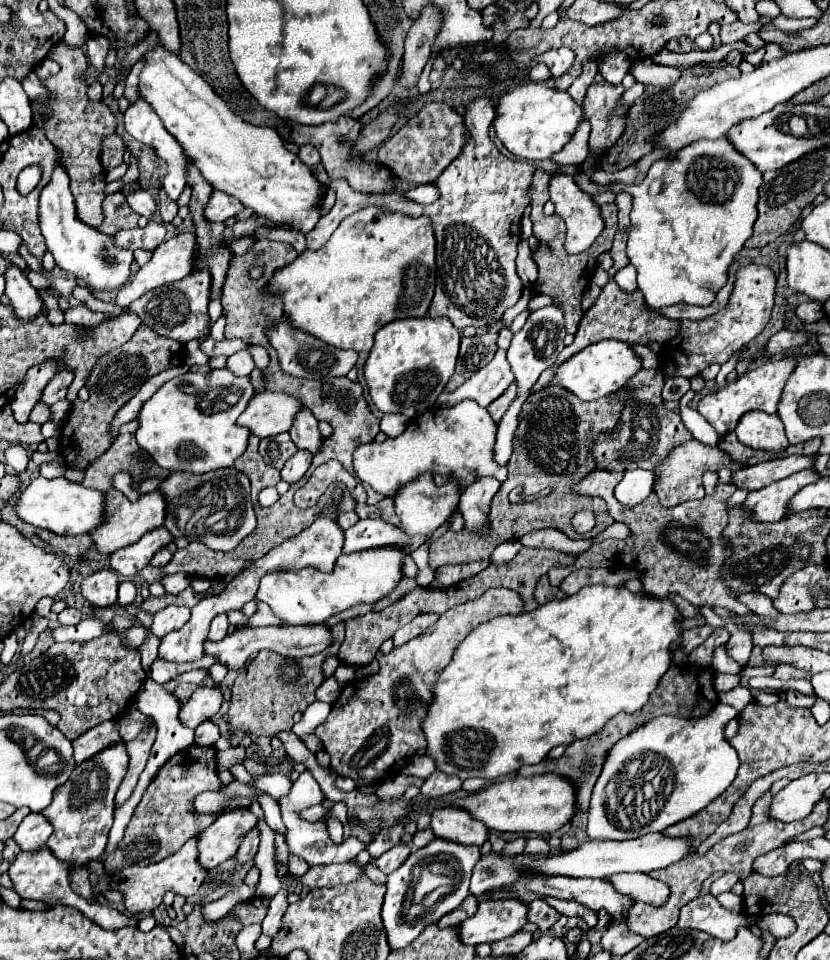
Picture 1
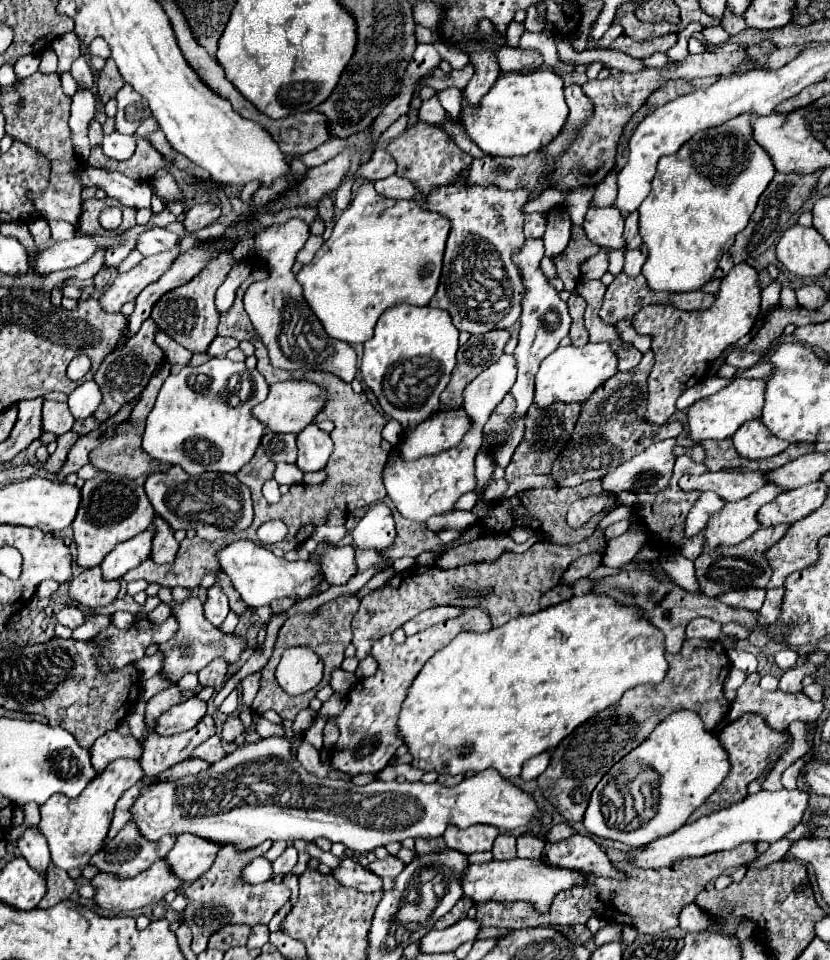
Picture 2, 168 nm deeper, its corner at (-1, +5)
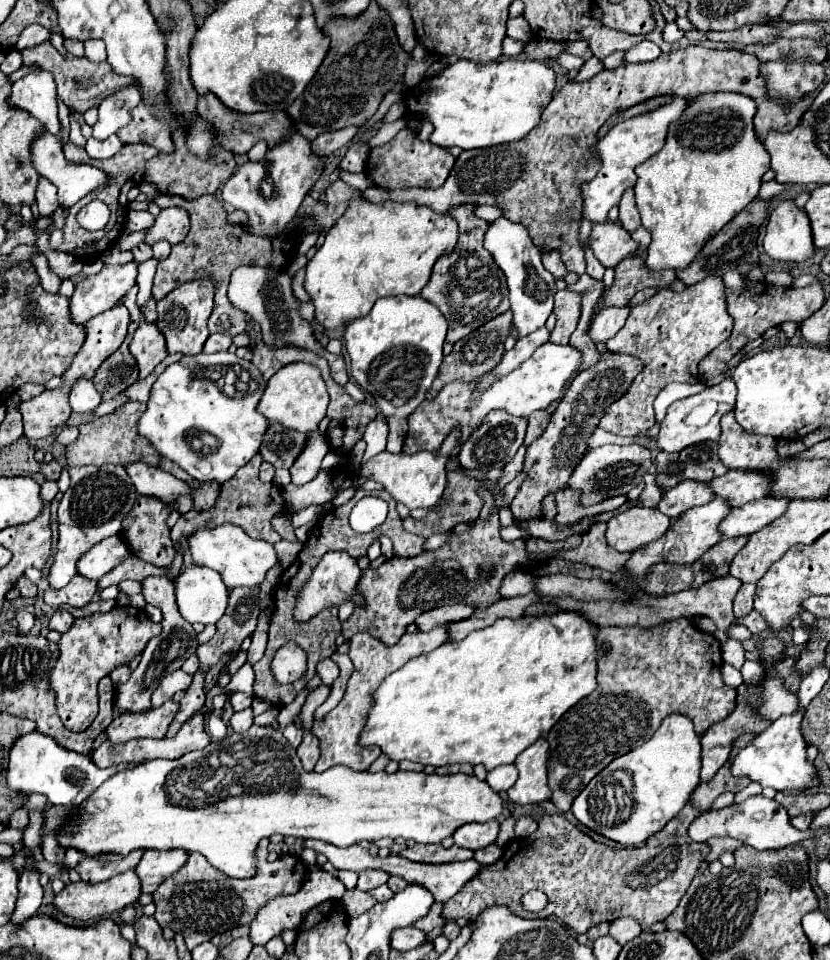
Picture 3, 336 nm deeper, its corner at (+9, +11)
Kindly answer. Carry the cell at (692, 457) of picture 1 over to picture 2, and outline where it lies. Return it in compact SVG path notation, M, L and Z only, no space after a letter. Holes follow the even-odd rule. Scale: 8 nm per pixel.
M669 438L663 442L653 444L639 456L623 462L619 468L609 472L601 482L603 488L617 494L621 490L639 492L661 492L669 486L673 476L675 454L673 448L677 446L677 438Z

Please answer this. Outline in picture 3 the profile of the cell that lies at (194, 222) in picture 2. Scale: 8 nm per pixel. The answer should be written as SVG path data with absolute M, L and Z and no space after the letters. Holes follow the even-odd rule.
M165 208L155 218L155 224L147 230L143 242L147 246L153 246L159 240L169 242L171 246L183 242L185 234L189 232L189 216L181 208Z

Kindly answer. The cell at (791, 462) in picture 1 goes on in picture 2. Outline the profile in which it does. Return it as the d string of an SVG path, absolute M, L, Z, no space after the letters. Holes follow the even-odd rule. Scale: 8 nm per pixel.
M719 470L701 476L683 476L679 486L683 490L713 490L723 500L735 502L767 484L767 472L739 472L739 470Z

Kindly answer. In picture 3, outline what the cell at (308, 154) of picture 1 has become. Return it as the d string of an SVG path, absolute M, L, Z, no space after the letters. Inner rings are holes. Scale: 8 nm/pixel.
M351 126L351 128L343 128L343 130L339 130L339 132L319 134L319 136L311 142L311 146L313 146L313 150L315 150L317 154L321 154L321 156L325 158L325 156L331 156L331 154L335 154L337 150L341 150L345 144L349 144L349 142L355 138L357 132L359 132L359 128L357 128L357 126Z

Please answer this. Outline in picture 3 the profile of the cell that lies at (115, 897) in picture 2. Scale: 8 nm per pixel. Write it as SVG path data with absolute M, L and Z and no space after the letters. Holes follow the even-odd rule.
M133 870L125 872L125 874L117 874L107 882L101 884L87 884L87 882L75 882L75 884L67 884L59 894L55 894L53 906L75 918L75 920L93 920L93 918L103 918L111 912L119 912L125 906L131 906L137 902L137 898L141 896L141 884L137 882L137 876L133 874Z

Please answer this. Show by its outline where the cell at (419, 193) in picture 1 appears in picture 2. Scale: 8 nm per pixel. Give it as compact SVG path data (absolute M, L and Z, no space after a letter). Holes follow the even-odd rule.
M389 176L383 180L375 182L375 190L385 196L385 198L393 198L393 200L415 200L417 196L417 188L415 184L399 178L399 176Z

